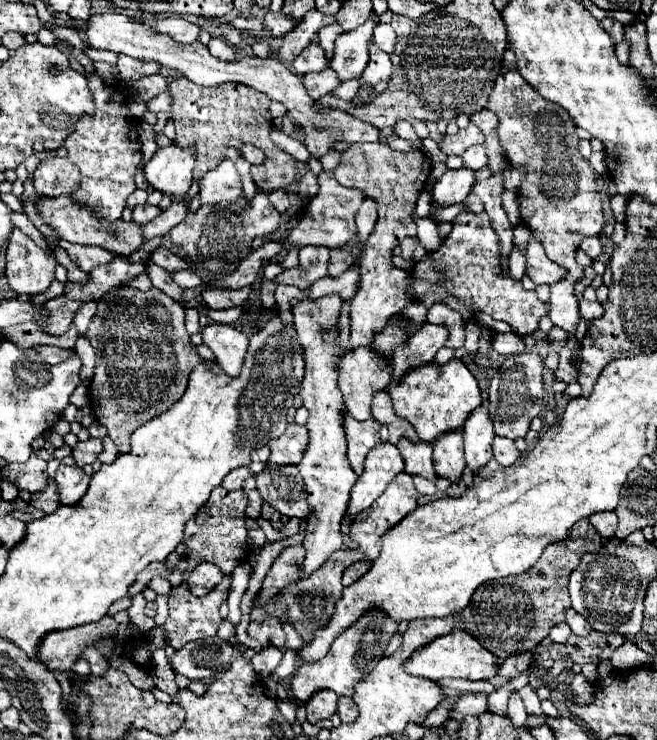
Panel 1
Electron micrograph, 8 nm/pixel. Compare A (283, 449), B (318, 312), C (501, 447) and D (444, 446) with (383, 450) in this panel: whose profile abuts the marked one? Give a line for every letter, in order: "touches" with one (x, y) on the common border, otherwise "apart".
A: apart
B: touches (349, 495)
C: apart
D: apart

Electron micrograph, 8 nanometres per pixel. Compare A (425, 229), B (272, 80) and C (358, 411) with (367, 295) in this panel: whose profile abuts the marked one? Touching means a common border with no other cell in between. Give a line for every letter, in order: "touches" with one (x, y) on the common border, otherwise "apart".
A: touches (415, 222)
B: touches (366, 141)
C: touches (358, 347)

